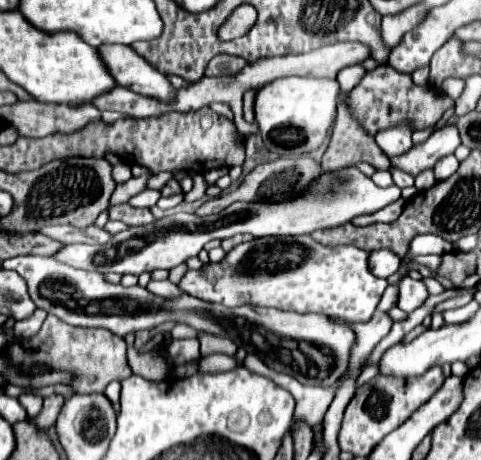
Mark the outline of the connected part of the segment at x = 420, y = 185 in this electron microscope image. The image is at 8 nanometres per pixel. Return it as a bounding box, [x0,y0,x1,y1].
[415,170,435,190]

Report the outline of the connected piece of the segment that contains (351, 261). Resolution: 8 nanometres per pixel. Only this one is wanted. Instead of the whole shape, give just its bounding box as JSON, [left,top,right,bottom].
[179,238,387,322]

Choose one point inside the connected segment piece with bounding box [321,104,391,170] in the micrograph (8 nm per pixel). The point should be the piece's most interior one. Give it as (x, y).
(350, 144)

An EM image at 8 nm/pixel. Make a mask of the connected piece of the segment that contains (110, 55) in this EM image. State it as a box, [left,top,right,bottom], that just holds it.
[97,44,175,102]

